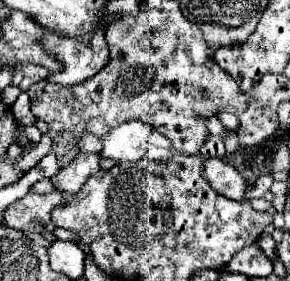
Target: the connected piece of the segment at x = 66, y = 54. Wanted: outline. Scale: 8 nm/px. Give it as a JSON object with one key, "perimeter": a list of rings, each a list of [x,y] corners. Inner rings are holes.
{"perimeter":[[[44,30],[42,44],[50,54],[56,54],[58,60],[64,64],[62,72],[54,72],[48,76],[48,80],[54,84],[62,86],[82,84],[84,80],[98,74],[110,62],[102,30],[94,34],[90,46],[84,46],[74,38],[62,38],[58,34],[52,34],[50,30]]]}

